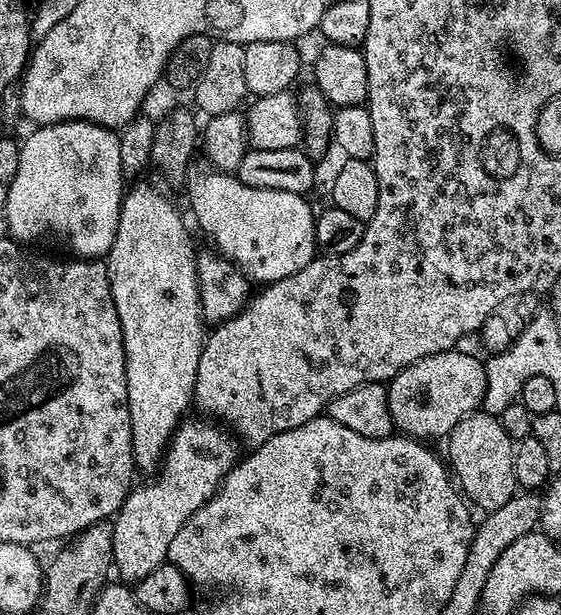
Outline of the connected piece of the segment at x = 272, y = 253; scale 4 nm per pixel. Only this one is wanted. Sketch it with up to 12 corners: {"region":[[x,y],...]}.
{"region":[[230,172],[187,173],[213,249],[269,284],[316,257],[316,210]]}

